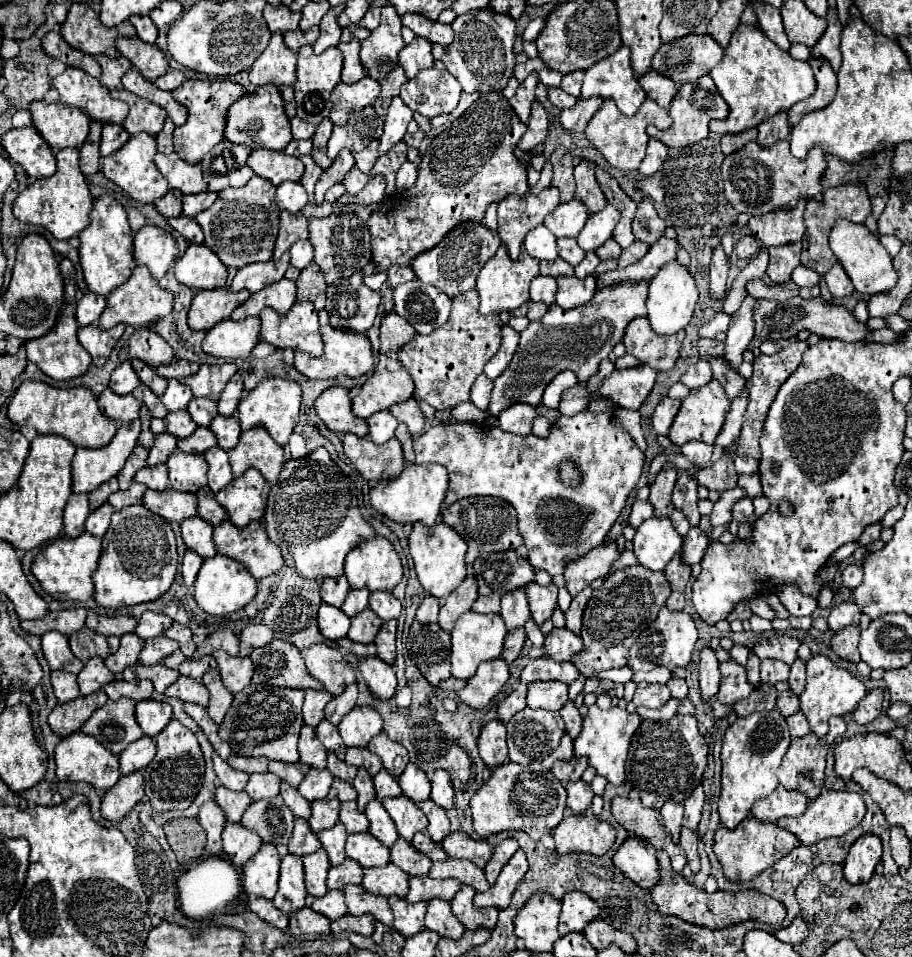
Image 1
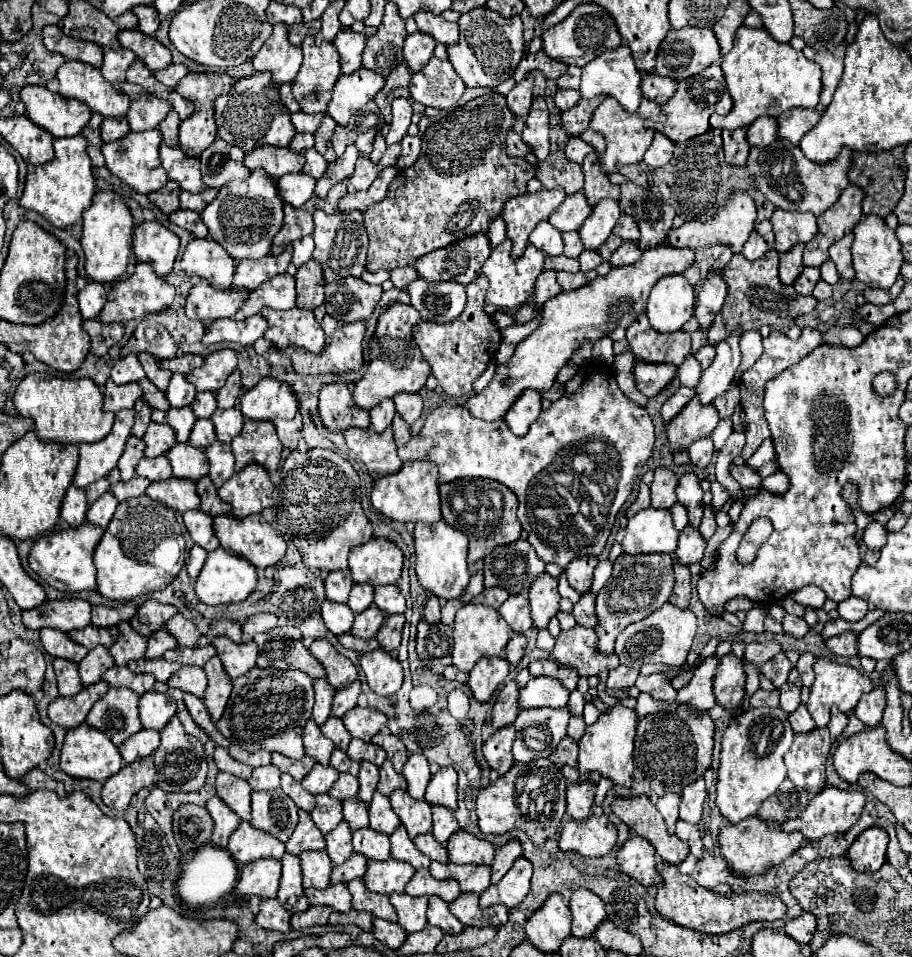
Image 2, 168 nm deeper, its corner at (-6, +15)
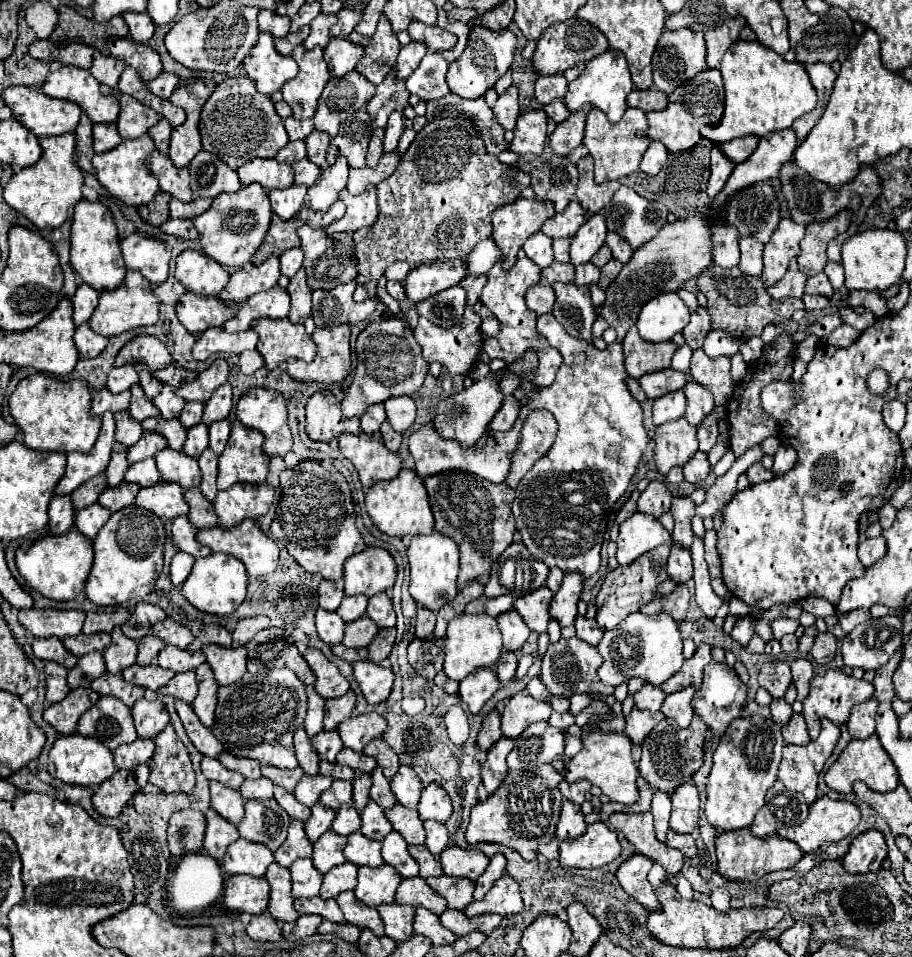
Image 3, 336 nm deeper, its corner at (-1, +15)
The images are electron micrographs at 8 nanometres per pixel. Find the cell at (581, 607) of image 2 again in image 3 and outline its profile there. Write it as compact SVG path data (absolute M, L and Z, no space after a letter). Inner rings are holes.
M577 617L575 619L575 629L577 629L577 637L589 645L597 645L603 637L603 631L599 629L595 619L585 619L585 617Z

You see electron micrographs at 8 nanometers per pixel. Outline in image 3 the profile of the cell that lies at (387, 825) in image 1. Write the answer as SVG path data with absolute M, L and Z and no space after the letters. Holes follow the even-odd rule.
M369 799L369 803L365 805L363 813L361 813L361 819L363 819L363 825L361 825L361 833L369 839L375 839L375 841L381 841L389 831L393 831L391 823L385 819L385 813L383 809L373 801Z

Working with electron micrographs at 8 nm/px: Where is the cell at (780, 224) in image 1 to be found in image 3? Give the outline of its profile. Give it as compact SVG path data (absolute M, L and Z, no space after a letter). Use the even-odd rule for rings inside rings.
M781 219L777 231L773 233L771 241L765 245L765 269L763 269L763 283L765 289L775 285L785 271L793 257L799 255L799 241L805 235L805 225L795 223L793 219Z

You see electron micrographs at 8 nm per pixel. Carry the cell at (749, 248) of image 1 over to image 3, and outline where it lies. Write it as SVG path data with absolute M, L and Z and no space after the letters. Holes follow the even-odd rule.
M745 237L739 241L741 263L739 269L745 275L761 275L763 273L763 243L755 241L755 237Z

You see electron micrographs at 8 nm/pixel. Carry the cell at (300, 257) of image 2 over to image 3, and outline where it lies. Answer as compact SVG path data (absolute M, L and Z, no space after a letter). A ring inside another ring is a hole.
M301 247L289 249L281 255L281 273L291 279L301 269L301 263L303 263L303 249Z

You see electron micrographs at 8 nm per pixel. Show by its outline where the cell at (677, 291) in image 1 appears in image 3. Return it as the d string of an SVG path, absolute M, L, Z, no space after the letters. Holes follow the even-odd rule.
M663 293L643 305L637 319L637 329L643 341L669 341L675 333L683 331L689 315L691 313L687 305L679 299L677 293Z

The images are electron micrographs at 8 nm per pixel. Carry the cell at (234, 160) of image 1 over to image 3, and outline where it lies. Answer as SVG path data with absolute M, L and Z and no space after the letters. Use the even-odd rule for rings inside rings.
M201 151L189 163L193 197L215 199L219 193L235 193L241 189L239 177L219 157Z

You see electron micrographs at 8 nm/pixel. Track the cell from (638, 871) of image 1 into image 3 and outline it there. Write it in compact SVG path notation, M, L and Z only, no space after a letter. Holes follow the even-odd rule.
M643 855L629 857L617 871L617 881L627 895L631 895L637 903L641 903L647 911L659 911L661 905L653 893L651 883L647 881L647 873L653 867L653 861Z

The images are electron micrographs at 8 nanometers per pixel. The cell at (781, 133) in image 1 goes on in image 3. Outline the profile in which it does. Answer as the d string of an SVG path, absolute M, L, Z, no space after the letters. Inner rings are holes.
M739 137L735 141L729 141L727 145L719 145L719 149L725 157L729 157L731 163L737 165L737 163L743 163L751 157L757 143L759 143L759 139L755 139L755 137Z

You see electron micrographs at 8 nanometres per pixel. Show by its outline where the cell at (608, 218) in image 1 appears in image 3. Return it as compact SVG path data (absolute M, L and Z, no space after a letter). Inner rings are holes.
M597 213L595 217L589 217L587 223L573 235L571 239L571 263L573 265L583 265L591 261L591 257L599 251L599 247L605 243L605 217Z

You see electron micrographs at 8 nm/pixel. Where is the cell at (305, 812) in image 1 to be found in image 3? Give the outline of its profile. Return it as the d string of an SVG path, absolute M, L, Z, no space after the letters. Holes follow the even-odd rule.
M275 787L275 801L289 813L291 819L297 819L297 821L303 821L303 823L305 823L305 821L311 817L311 809L305 807L305 805L301 805L301 803L293 797L293 793L287 793L285 789Z

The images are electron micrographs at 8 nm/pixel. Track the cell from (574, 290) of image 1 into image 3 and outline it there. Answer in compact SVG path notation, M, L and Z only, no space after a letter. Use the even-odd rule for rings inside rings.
M555 283L553 291L556 302L551 313L555 319L567 329L571 337L591 341L591 325L595 323L597 313L589 297L589 287Z

